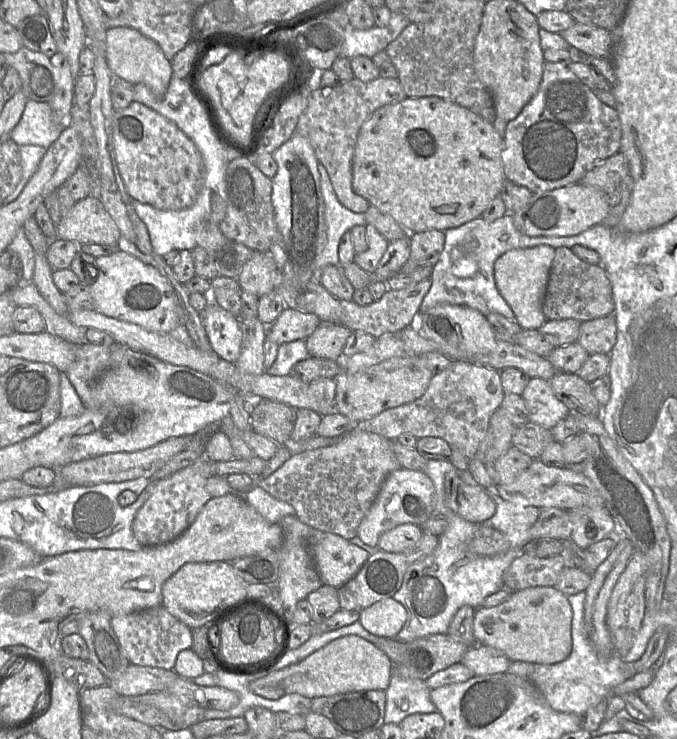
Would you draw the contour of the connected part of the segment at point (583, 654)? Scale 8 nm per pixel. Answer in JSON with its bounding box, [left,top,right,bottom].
[507,592,626,717]

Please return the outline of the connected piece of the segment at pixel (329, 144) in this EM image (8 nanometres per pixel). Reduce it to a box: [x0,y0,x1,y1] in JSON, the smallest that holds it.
[295,77,406,213]

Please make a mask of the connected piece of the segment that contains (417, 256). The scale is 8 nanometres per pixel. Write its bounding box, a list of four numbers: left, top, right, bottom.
[399,230,445,274]

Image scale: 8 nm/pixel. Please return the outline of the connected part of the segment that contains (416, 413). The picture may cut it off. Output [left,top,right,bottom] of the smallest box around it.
[356,361,504,459]

